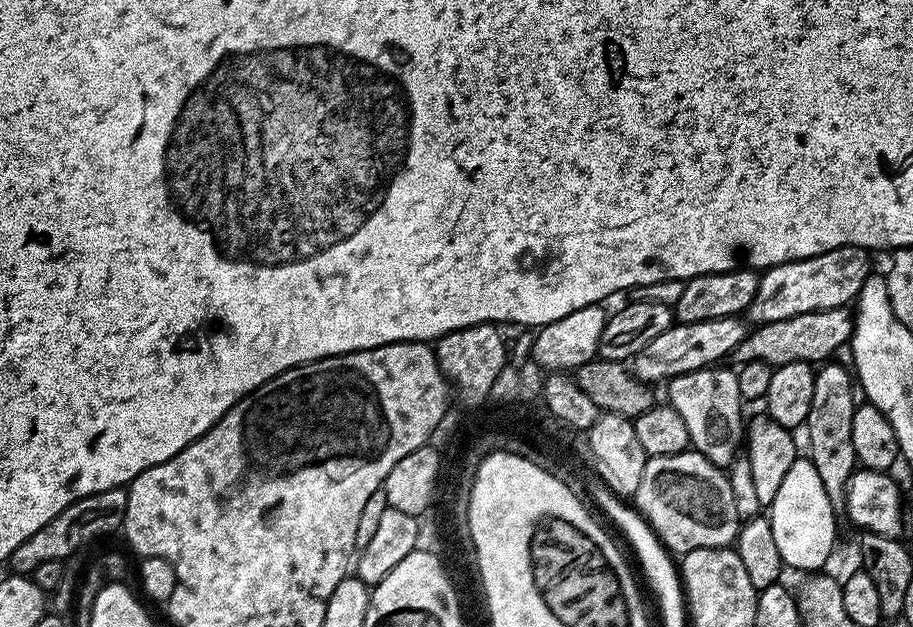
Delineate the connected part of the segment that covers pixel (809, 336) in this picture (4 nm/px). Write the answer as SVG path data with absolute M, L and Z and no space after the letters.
M847 307L831 308L821 312L807 312L806 314L794 314L794 318L778 318L778 322L766 322L757 324L745 335L743 342L735 348L734 356L740 364L746 362L766 362L773 368L781 368L790 362L806 362L813 366L819 366L831 361L832 356L840 347L847 345L850 340L850 312Z

